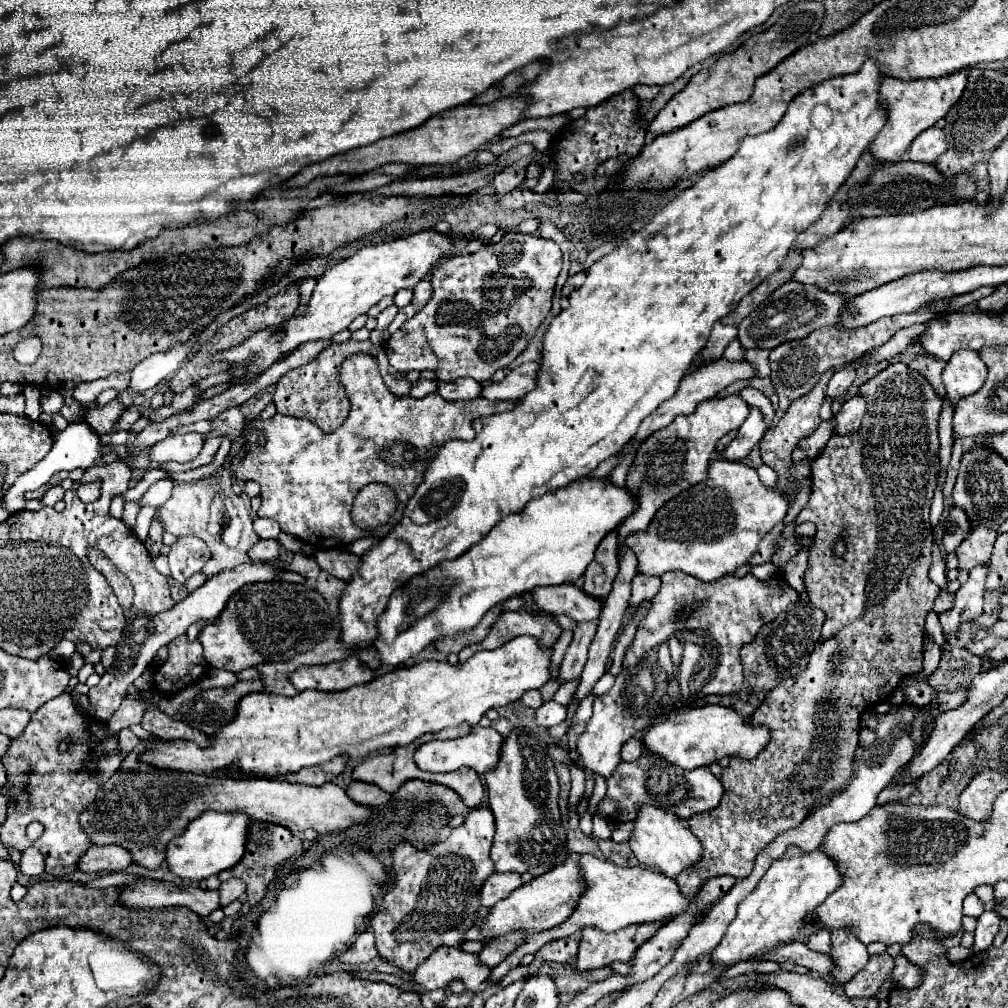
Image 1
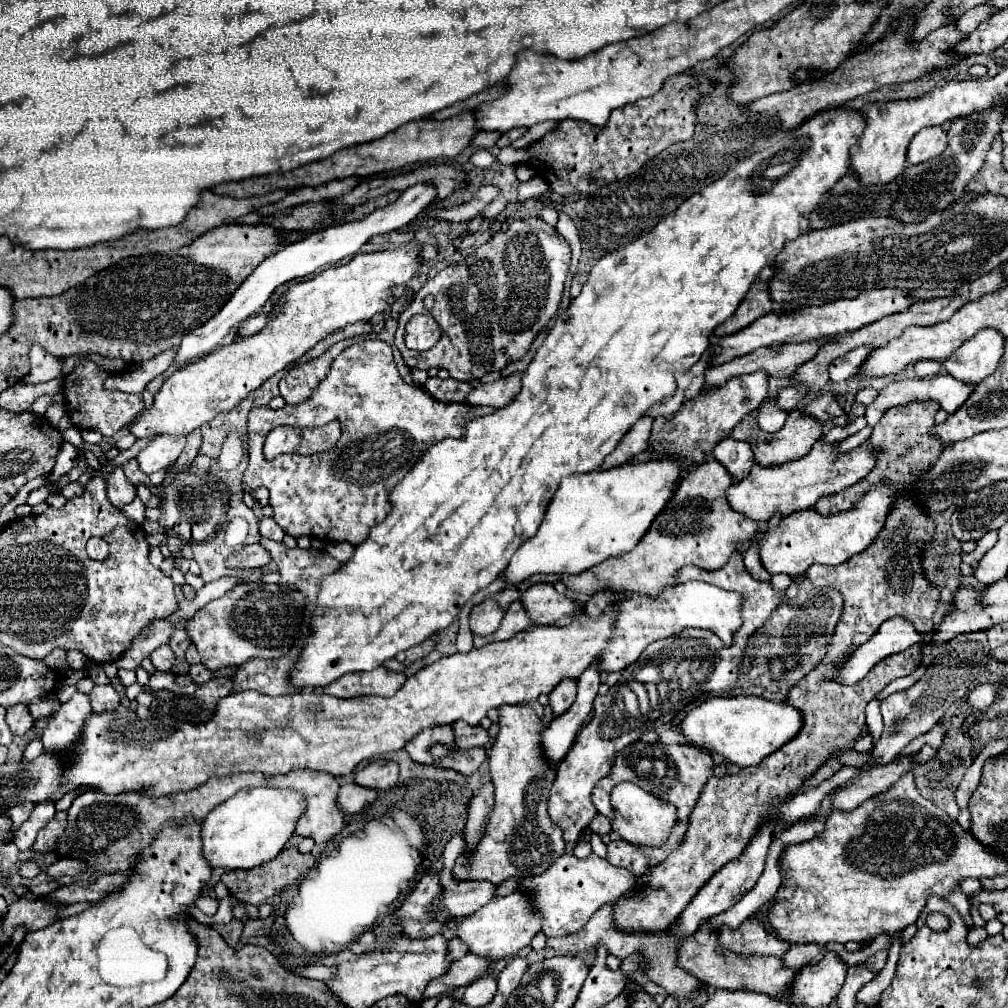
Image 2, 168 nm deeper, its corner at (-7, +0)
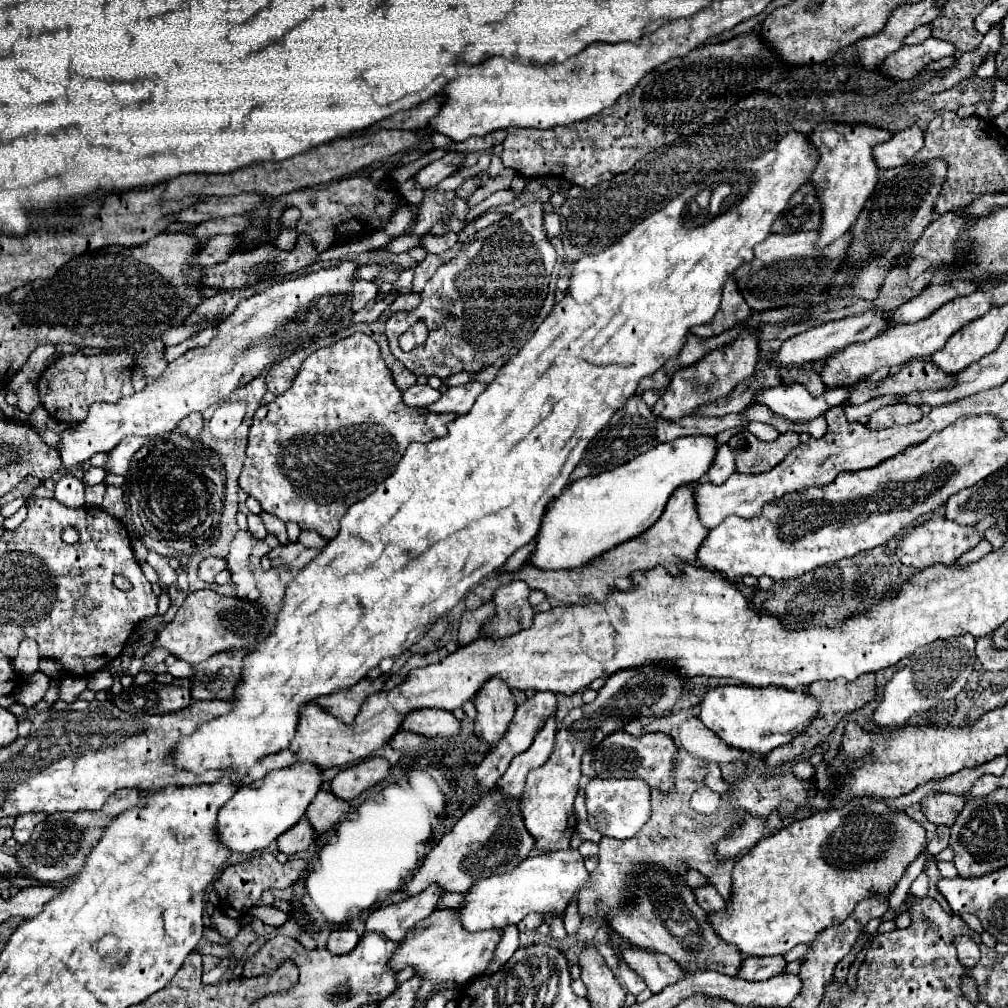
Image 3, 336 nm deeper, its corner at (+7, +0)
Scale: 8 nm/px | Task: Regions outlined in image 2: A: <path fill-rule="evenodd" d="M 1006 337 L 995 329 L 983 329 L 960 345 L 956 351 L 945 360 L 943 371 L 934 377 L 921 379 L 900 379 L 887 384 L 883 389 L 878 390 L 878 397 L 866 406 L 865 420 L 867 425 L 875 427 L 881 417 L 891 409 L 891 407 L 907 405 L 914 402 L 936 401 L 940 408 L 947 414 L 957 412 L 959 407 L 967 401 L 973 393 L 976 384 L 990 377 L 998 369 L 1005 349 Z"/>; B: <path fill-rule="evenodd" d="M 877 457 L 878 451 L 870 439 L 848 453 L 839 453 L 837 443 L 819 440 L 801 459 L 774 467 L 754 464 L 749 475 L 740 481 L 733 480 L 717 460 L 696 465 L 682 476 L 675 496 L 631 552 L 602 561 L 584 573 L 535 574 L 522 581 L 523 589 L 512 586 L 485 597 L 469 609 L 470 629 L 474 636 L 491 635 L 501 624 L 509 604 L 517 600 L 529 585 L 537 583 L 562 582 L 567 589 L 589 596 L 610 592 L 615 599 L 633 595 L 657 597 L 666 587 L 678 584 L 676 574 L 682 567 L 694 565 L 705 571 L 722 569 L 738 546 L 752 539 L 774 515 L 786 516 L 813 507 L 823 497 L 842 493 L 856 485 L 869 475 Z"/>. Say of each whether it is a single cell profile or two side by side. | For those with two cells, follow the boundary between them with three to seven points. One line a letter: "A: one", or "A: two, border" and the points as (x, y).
A: two, border (943, 372), (965, 383), (975, 384)
B: two, border (734, 480), (724, 493), (726, 502), (742, 516), (759, 522), (762, 525)

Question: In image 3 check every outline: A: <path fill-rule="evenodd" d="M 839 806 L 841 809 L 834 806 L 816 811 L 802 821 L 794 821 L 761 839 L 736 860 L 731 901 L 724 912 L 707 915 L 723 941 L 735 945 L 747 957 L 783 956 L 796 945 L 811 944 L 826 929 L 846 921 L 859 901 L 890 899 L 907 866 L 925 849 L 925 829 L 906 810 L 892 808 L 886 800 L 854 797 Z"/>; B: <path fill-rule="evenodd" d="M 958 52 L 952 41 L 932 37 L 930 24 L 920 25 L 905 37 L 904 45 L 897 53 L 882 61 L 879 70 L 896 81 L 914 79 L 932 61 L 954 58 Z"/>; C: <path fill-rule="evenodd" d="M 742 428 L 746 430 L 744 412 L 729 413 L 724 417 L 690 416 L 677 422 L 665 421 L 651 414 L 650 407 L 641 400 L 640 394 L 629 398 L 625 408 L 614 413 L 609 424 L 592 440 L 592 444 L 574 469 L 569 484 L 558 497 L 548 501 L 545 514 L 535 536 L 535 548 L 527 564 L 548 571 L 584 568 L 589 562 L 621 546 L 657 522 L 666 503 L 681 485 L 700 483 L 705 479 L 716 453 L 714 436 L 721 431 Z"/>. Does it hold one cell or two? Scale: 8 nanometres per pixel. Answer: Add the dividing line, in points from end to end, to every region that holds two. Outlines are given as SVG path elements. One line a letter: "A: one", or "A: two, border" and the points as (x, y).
A: one
B: two, border (931, 36), (918, 44), (904, 44)
C: two, border (713, 436), (679, 436), (661, 442), (608, 470), (585, 475), (570, 482)

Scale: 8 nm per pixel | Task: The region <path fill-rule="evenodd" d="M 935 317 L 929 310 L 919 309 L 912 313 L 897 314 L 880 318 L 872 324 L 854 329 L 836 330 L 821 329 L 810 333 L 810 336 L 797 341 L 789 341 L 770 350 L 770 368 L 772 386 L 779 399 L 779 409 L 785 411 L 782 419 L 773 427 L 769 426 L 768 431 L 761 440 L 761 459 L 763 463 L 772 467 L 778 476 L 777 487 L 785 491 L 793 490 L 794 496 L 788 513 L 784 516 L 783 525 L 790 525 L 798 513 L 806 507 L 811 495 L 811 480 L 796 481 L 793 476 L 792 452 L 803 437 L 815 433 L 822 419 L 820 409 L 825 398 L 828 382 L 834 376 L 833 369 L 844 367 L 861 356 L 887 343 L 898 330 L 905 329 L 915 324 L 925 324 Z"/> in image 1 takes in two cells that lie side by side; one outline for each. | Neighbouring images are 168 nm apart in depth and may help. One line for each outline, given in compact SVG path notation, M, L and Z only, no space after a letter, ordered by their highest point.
M919 309L912 313L882 317L872 324L866 324L859 328L816 330L805 339L789 341L771 349L769 354L771 375L769 379L777 393L779 409L788 411L792 401L811 392L820 377L823 377L823 373L828 370L838 369L838 367L844 367L844 365L861 359L864 353L887 343L898 330L915 324L925 324L926 321L933 319L933 317L935 317L935 314L929 310Z
M828 370L823 373L823 377L820 377L820 380L817 381L815 388L812 388L811 392L792 401L788 411L785 411L784 415L782 415L782 419L773 427L769 426L768 431L766 431L761 440L761 459L764 464L766 463L766 465L769 465L769 467L772 467L772 469L776 471L776 475L778 476L777 487L783 491L791 489L794 493L790 509L784 516L783 525L785 526L790 525L792 521L794 522L794 518L798 516L798 513L808 504L811 495L811 480L805 478L804 480L796 481L793 476L792 452L803 437L808 437L811 433L815 433L820 423L822 423L819 412L823 405L822 403L824 403L825 398L827 398L826 390L828 382L830 382L834 373L833 370Z

